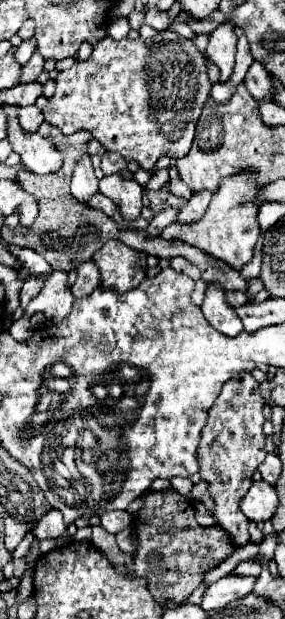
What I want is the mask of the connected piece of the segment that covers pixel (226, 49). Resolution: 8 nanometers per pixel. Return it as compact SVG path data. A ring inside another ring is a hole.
M221 23L221 27L209 33L209 45L205 49L205 55L219 67L221 81L227 81L233 71L233 61L235 61L233 41L237 41L233 23Z

